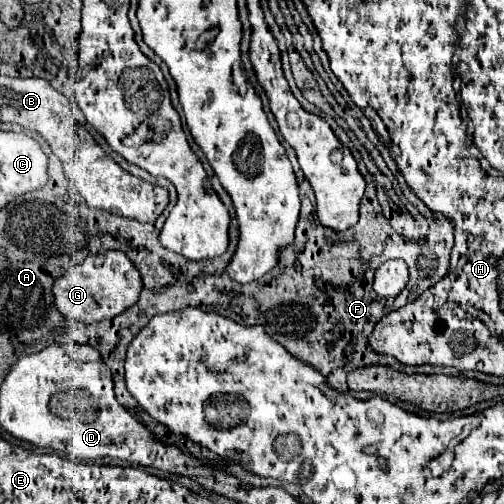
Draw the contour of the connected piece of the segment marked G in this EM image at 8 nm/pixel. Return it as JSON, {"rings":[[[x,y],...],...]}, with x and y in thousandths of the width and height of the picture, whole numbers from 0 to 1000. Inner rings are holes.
{"rings":[[[218,496],[202,504],[183,504],[163,524],[139,532],[127,548],[119,548],[107,560],[103,579],[107,579],[111,611],[131,631],[183,643],[210,631],[226,631],[250,611],[266,607],[282,579],[282,552],[246,500]]]}

